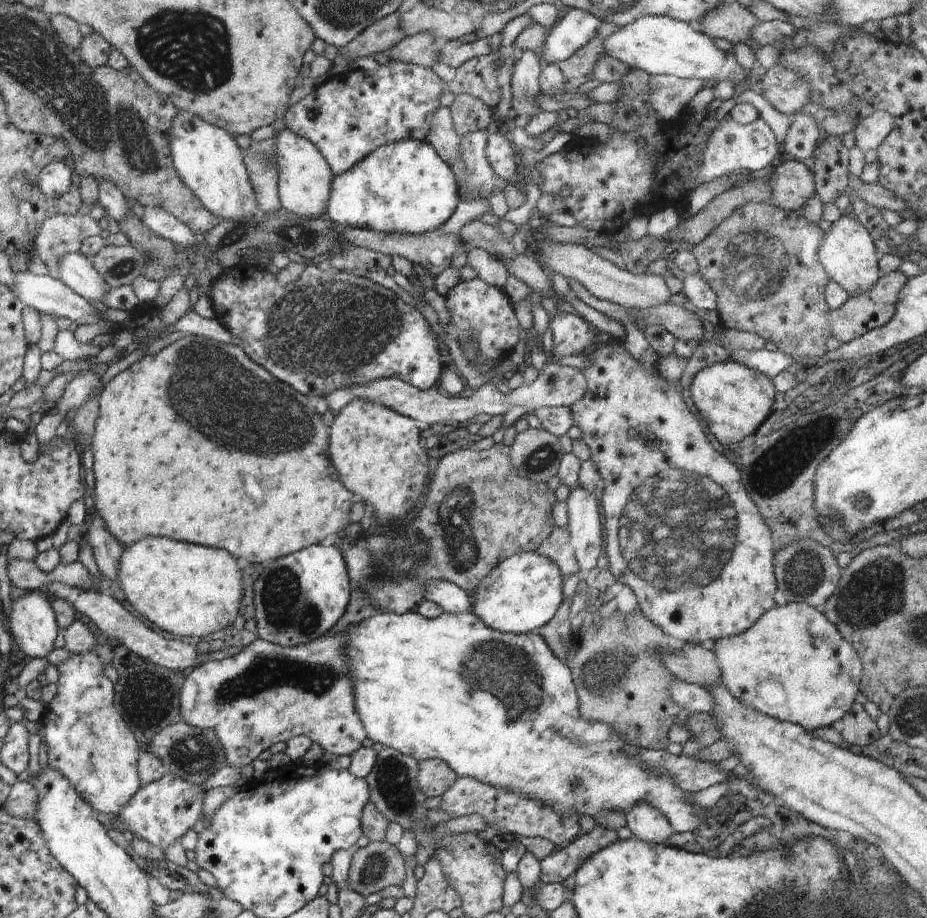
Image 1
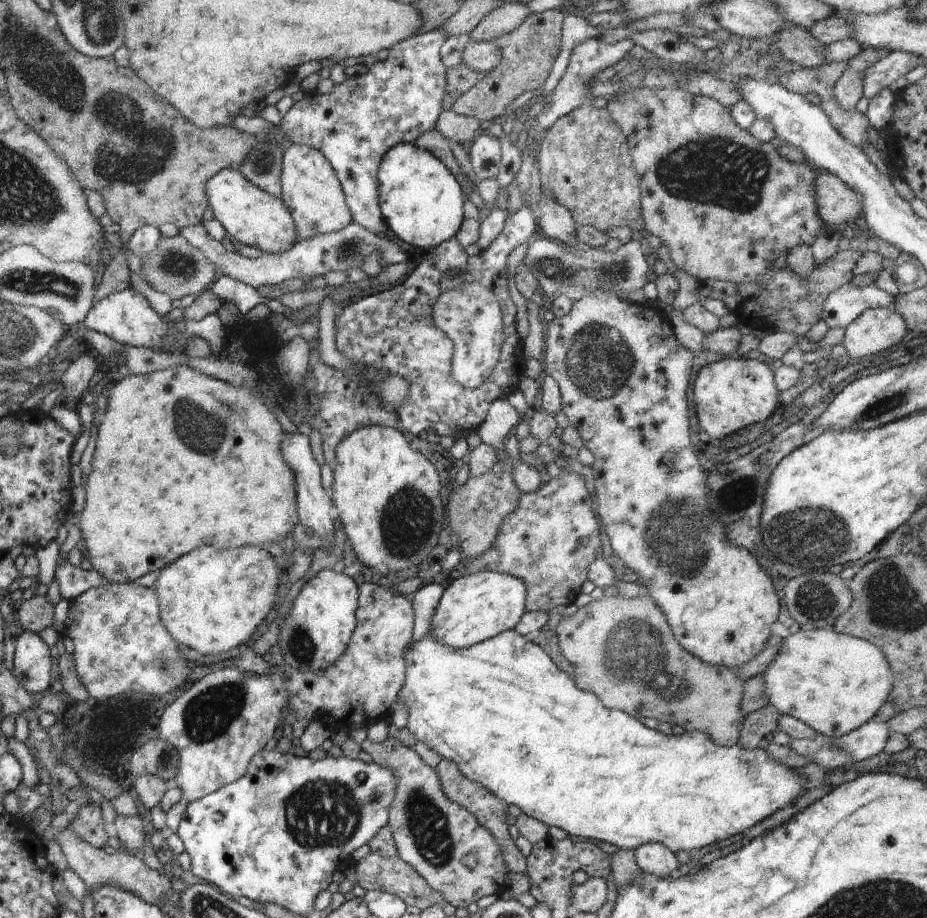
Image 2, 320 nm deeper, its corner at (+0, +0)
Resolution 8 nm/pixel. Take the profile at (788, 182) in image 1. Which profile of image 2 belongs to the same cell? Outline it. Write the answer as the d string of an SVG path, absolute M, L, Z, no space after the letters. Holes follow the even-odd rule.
M818 170L815 182L817 213L824 223L852 224L863 216L863 200L840 177Z

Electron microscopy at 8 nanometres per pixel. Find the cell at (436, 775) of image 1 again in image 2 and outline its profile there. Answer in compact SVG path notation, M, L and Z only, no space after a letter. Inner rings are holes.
M442 759L435 769L441 780L441 787L452 802L457 802L463 806L468 812L471 812L476 820L495 838L495 841L501 848L505 863L510 871L522 872L527 874L527 864L525 856L518 850L515 841L510 838L508 833L508 817L509 805L500 800L491 790L485 789L480 783L474 782L472 779L466 778L460 769L451 760Z

